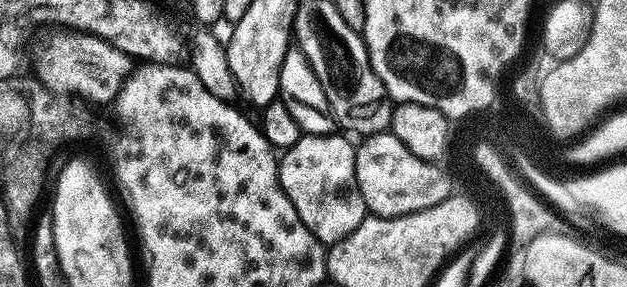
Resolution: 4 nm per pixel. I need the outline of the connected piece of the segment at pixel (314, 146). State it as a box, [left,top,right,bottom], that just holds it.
[278,131,368,247]

